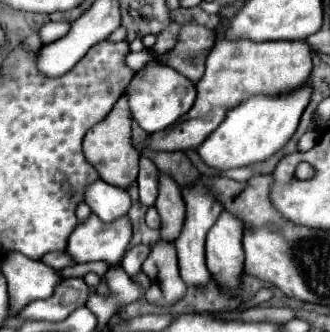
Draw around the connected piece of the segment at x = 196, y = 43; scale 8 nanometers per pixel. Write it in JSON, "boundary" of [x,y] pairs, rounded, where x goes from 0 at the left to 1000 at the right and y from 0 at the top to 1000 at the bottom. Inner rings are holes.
{"boundary":[[[561,72],[548,84],[548,108],[536,139],[506,163],[476,163],[470,178],[506,193],[567,229],[591,256],[621,214],[621,175],[627,151],[645,139],[645,90],[615,84],[603,72]]]}

